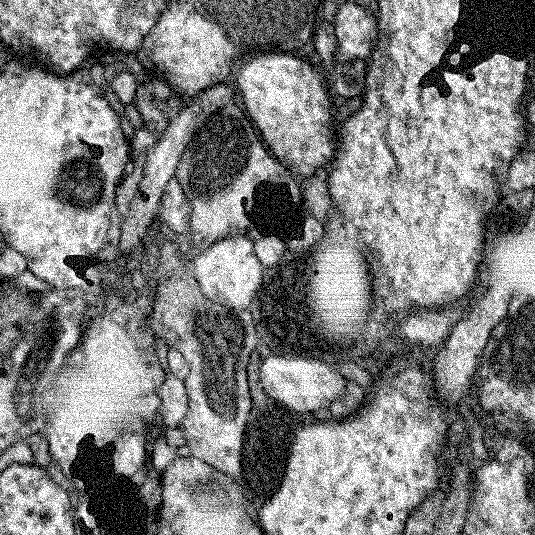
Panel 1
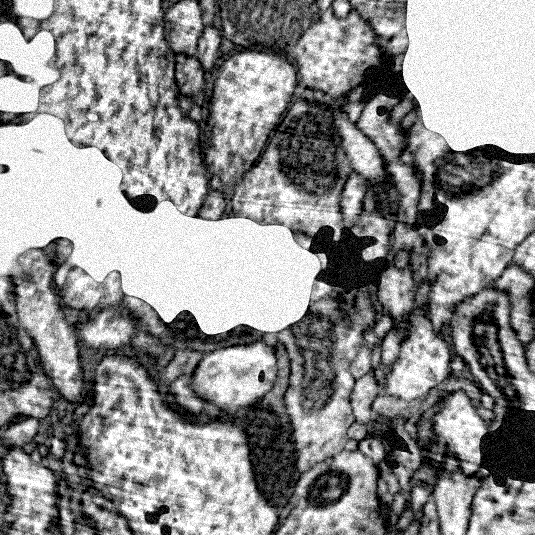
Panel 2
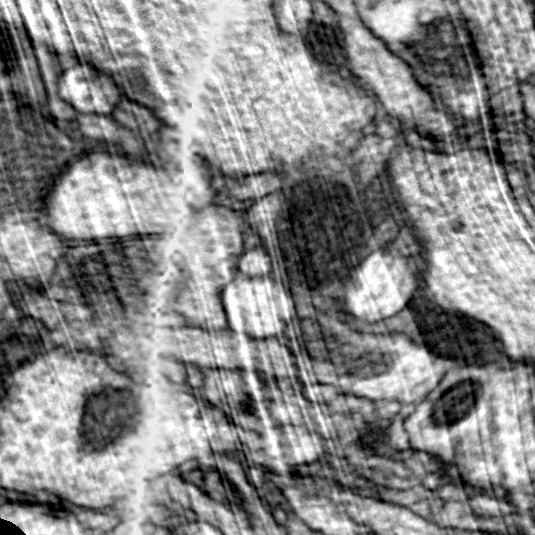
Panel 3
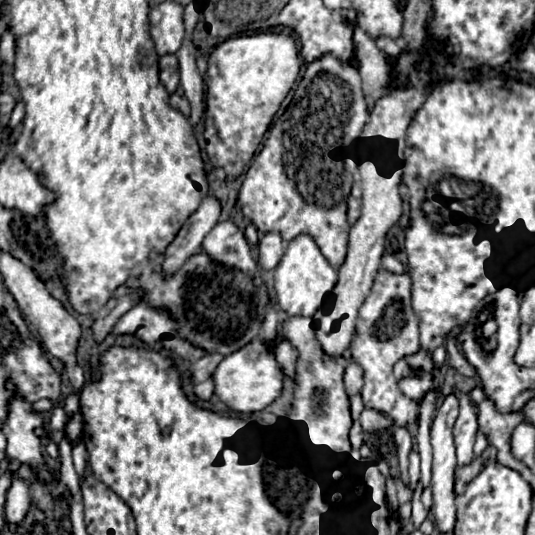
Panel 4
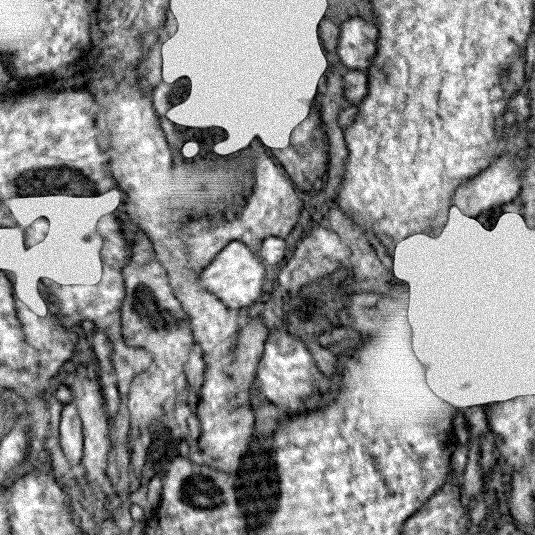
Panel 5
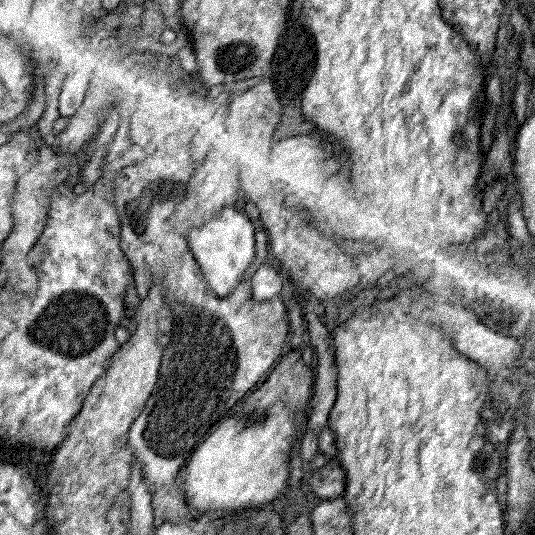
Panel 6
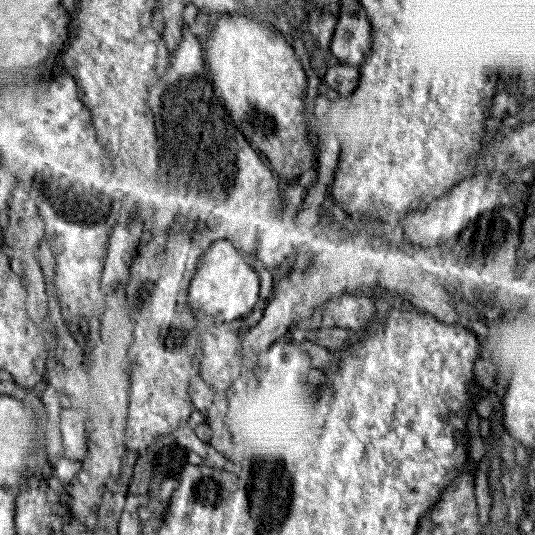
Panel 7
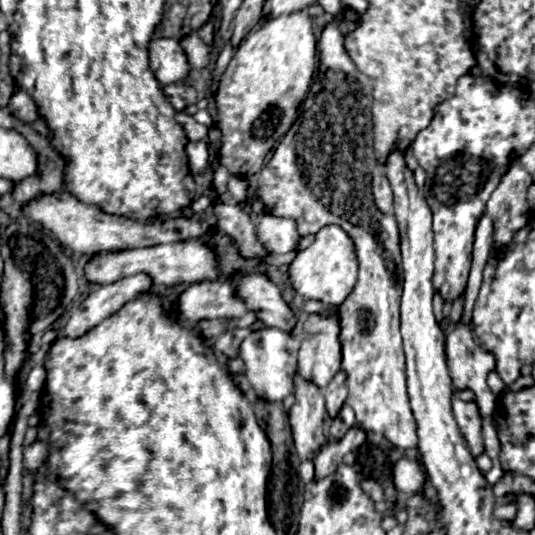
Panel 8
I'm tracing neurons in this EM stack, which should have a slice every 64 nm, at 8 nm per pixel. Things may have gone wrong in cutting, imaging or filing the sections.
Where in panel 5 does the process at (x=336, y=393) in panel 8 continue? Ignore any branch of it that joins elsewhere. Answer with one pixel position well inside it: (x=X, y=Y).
(x=196, y=368)

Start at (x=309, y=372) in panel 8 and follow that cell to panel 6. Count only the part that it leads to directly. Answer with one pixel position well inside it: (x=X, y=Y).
(x=215, y=181)

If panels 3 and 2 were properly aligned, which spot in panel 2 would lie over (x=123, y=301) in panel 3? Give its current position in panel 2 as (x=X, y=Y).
(x=337, y=148)

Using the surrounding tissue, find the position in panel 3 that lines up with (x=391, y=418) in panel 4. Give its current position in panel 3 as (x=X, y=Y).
(x=348, y=439)

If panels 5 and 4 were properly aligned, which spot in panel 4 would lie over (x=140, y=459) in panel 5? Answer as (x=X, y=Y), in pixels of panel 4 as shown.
(x=403, y=460)

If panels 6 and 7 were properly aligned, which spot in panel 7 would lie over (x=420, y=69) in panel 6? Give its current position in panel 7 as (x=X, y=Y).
(x=400, y=470)

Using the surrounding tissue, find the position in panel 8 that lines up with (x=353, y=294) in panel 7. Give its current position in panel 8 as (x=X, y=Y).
(x=186, y=287)

